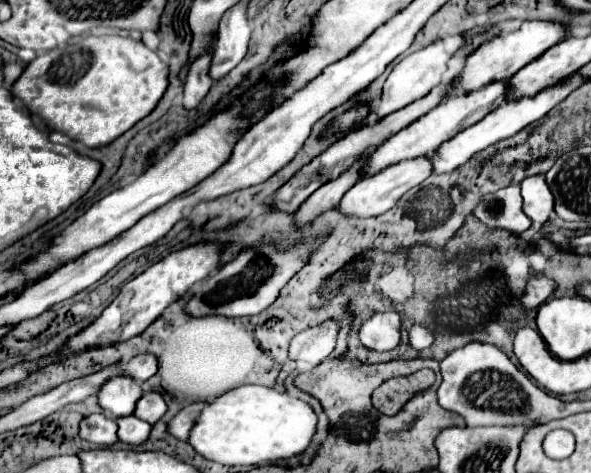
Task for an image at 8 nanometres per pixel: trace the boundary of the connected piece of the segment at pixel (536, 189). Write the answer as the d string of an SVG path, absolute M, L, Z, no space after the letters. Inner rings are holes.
M542 174L526 178L522 184L522 198L524 198L524 214L538 224L544 224L554 214L554 196L546 184Z

